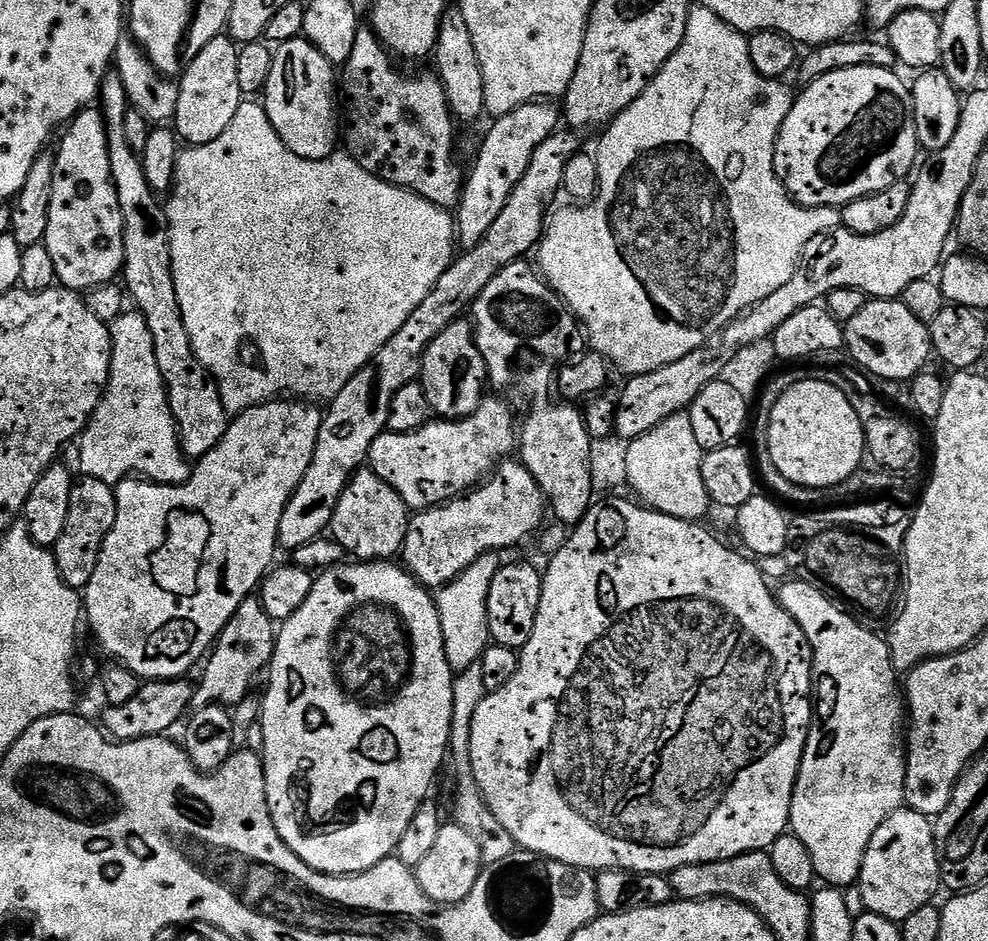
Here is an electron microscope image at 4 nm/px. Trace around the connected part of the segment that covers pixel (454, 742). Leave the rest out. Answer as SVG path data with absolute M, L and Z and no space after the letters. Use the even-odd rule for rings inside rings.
M475 664L470 666L470 670L459 673L452 681L452 689L454 690L454 710L452 711L450 764L456 767L456 805L452 808L453 814L456 815L453 816L454 822L458 826L462 826L462 830L466 830L478 842L485 865L506 862L506 858L510 858L510 854L514 854L518 850L518 845L514 842L514 838L510 838L510 834L506 834L502 822L498 822L498 818L494 818L494 810L490 810L490 806L480 793L480 787L474 778L470 762L470 726L474 722L474 713L478 711L478 706L488 695L480 665Z

